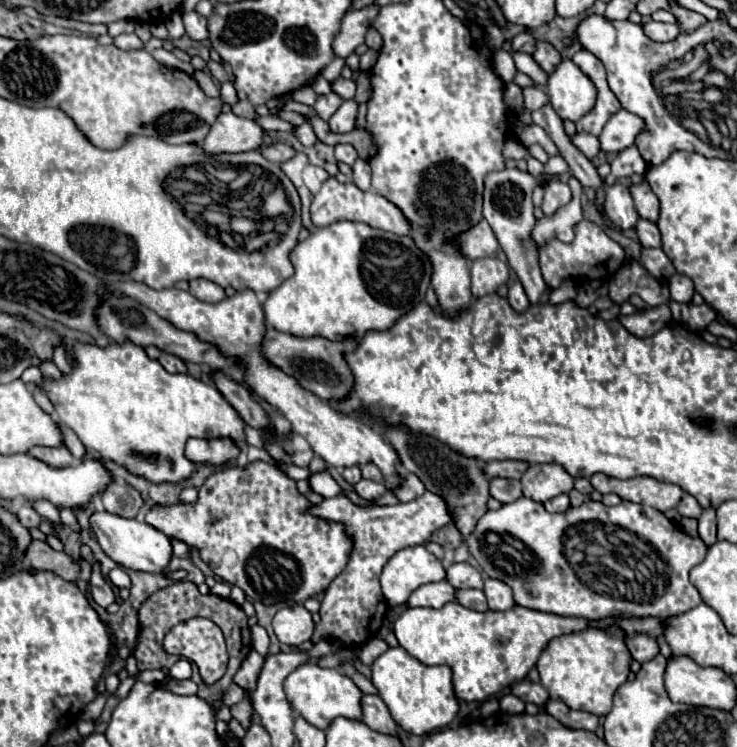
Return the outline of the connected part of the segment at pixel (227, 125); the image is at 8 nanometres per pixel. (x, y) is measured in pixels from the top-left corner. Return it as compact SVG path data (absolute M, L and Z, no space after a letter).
M221 113L211 125L201 147L209 155L253 151L263 143L261 127L253 119L237 117L235 113Z

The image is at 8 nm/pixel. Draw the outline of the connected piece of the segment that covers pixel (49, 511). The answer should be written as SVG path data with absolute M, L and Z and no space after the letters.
M35 501L35 503L32 503L32 507L43 518L48 519L56 526L60 526L63 524L57 508L52 503L49 503L49 501Z

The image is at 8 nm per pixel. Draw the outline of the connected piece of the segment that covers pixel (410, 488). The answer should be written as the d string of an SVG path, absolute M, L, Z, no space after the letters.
M403 473L405 481L401 485L399 491L395 491L395 495L399 497L399 501L413 501L417 497L421 497L421 493L425 493L425 485L421 483L421 479L415 473Z

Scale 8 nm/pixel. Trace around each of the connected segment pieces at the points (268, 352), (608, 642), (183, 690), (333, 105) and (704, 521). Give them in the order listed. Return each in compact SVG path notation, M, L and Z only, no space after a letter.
M267 327L265 337L261 341L261 355L271 365L277 365L277 369L281 369L285 375L293 377L303 389L311 391L319 399L329 401L345 397L351 389L353 375L343 359L343 353L349 353L351 343L353 343L351 339L329 341L325 337L295 337L275 331L273 327Z
M587 627L583 631L551 639L541 651L537 671L541 675L541 685L545 685L551 699L559 699L571 709L607 715L611 711L617 687L629 677L631 661L633 659L625 643L625 631L621 627Z
M169 679L169 689L173 693L179 693L179 695L193 695L193 693L197 693L197 685L191 679L185 679L185 681Z
M327 93L327 95L317 95L315 103L313 103L313 111L321 117L321 119L329 119L337 109L339 105L343 103L341 97L337 97L335 93Z
M705 509L699 517L699 537L705 541L705 545L713 545L717 541L715 537L715 509Z

